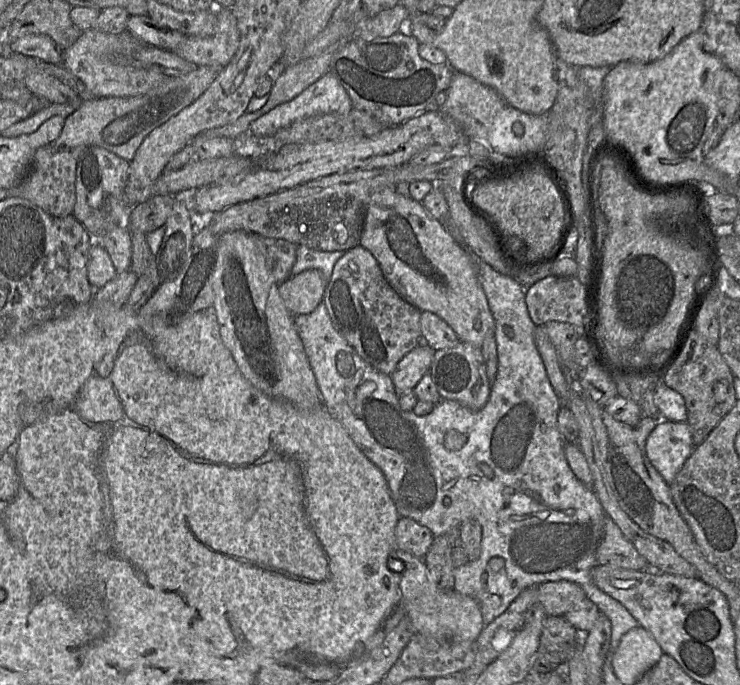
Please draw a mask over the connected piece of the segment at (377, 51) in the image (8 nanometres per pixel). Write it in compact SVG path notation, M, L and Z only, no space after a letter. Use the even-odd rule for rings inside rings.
M401 32L374 39L357 38L348 42L335 53L328 71L347 91L353 109L367 113L384 125L396 126L422 113L422 111L426 111L428 105L433 104L436 95L449 88L455 73L447 62L432 64L422 59L418 53L418 46L419 42L415 37Z

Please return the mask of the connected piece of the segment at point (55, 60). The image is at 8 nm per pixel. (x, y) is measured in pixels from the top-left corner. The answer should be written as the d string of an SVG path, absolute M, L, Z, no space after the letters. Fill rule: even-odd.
M28 34L8 45L8 51L34 57L52 64L61 64L62 50L44 34Z

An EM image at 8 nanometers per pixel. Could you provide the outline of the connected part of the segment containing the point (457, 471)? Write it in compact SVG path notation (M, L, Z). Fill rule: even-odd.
M469 249L467 250L476 265L478 279L485 292L489 308L495 321L497 374L494 382L491 384L489 399L482 409L473 411L456 401L441 400L435 404L432 412L426 416L418 416L413 411L403 410L399 404L400 395L396 392L391 377L377 371L361 358L356 350L333 325L324 302L321 302L318 307L309 314L293 316L308 362L315 375L324 405L330 415L343 425L351 439L361 449L365 456L384 474L390 496L400 518L410 518L415 520L419 524L429 528L434 536L446 534L453 529L460 530L461 525L471 519L479 522L482 527L480 556L476 560L470 561L467 564L458 566L454 569L454 587L456 587L458 593L471 596L478 601L485 626L504 613L524 589L538 586L544 582L566 580L580 585L585 592L586 598L592 601L598 607L600 613L610 620L611 630L613 630L611 634L613 640L610 648L611 651L615 653L622 636L629 630L637 627L639 623L619 601L601 591L592 580L591 571L596 565L599 565L596 558L596 552L604 536L604 525L607 515L593 488L586 486L575 476L566 460L564 453L566 441L557 425L558 413L562 406L549 381L544 362L535 345L534 331L536 325L532 321L527 309L525 301L526 289L512 277L500 274L475 253ZM493 558L502 558L504 560L504 567L497 572L491 571L491 569L488 568L490 566L489 563Z

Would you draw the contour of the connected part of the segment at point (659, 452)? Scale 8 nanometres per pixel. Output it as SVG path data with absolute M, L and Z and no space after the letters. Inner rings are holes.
M658 421L646 441L646 454L667 484L671 484L695 449L687 422Z

